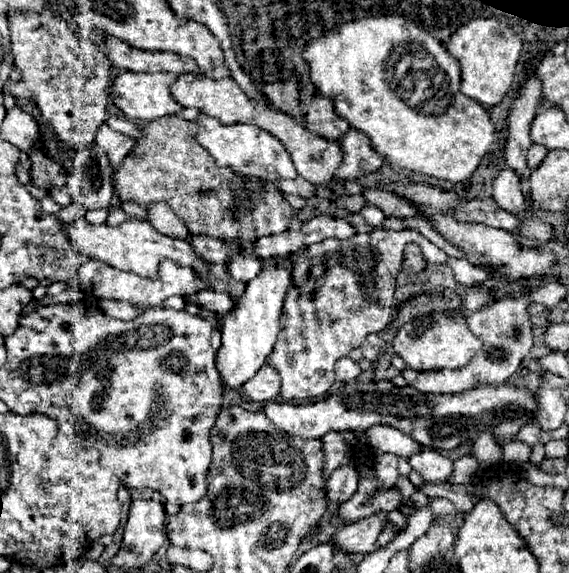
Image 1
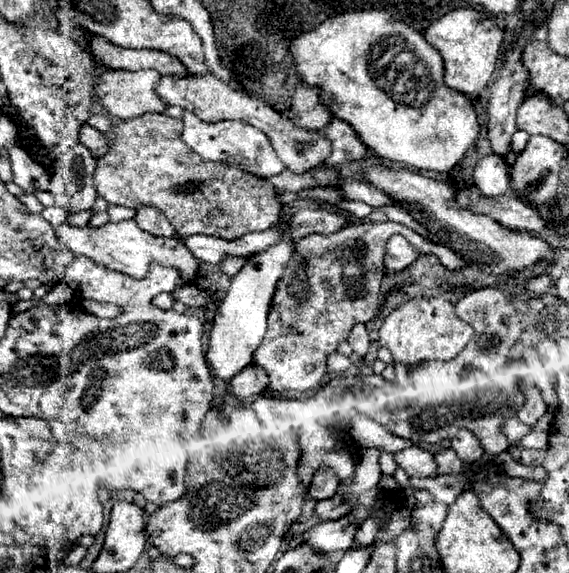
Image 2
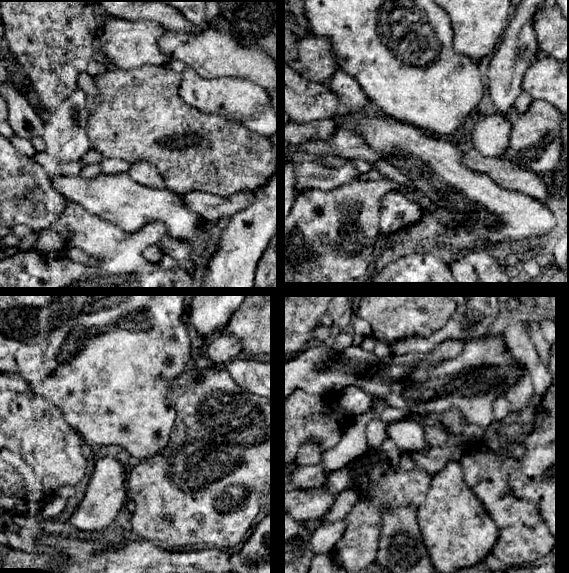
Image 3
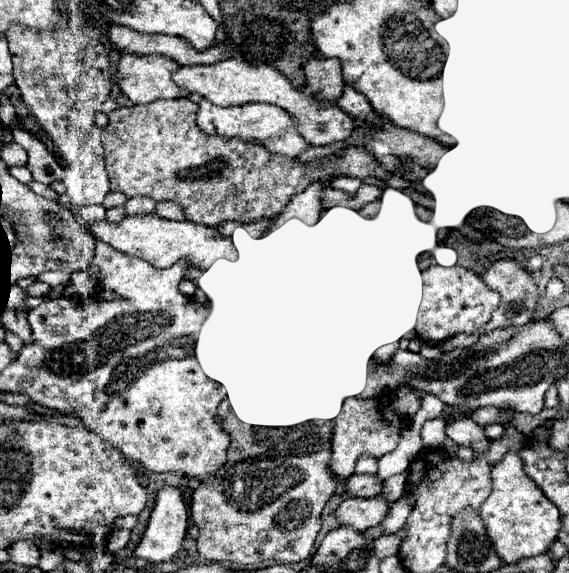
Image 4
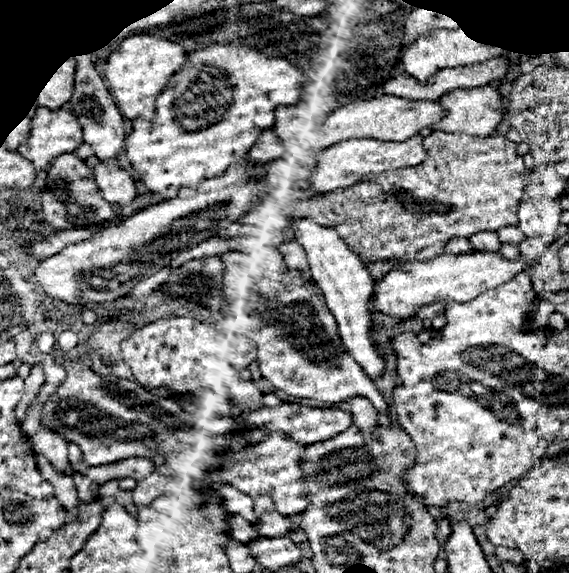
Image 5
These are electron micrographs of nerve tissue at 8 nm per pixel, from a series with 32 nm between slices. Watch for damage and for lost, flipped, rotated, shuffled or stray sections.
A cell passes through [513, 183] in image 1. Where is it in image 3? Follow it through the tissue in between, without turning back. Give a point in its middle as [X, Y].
[490, 134]

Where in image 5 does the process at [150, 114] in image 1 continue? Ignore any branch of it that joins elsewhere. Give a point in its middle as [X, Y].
[476, 112]

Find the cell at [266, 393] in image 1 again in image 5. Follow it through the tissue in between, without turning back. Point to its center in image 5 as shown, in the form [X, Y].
[364, 417]

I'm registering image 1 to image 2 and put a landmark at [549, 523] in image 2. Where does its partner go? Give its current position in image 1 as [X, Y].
[567, 532]

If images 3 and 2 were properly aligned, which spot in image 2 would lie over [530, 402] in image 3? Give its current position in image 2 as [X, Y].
[542, 425]

